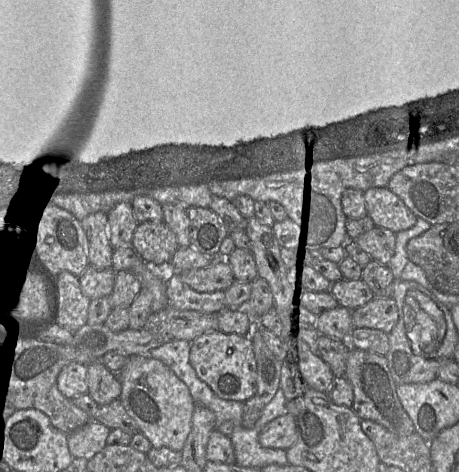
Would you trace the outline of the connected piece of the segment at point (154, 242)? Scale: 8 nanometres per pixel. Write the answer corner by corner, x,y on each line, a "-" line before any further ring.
139,223
132,240
138,255
152,267
166,267
179,248
175,234
164,223

